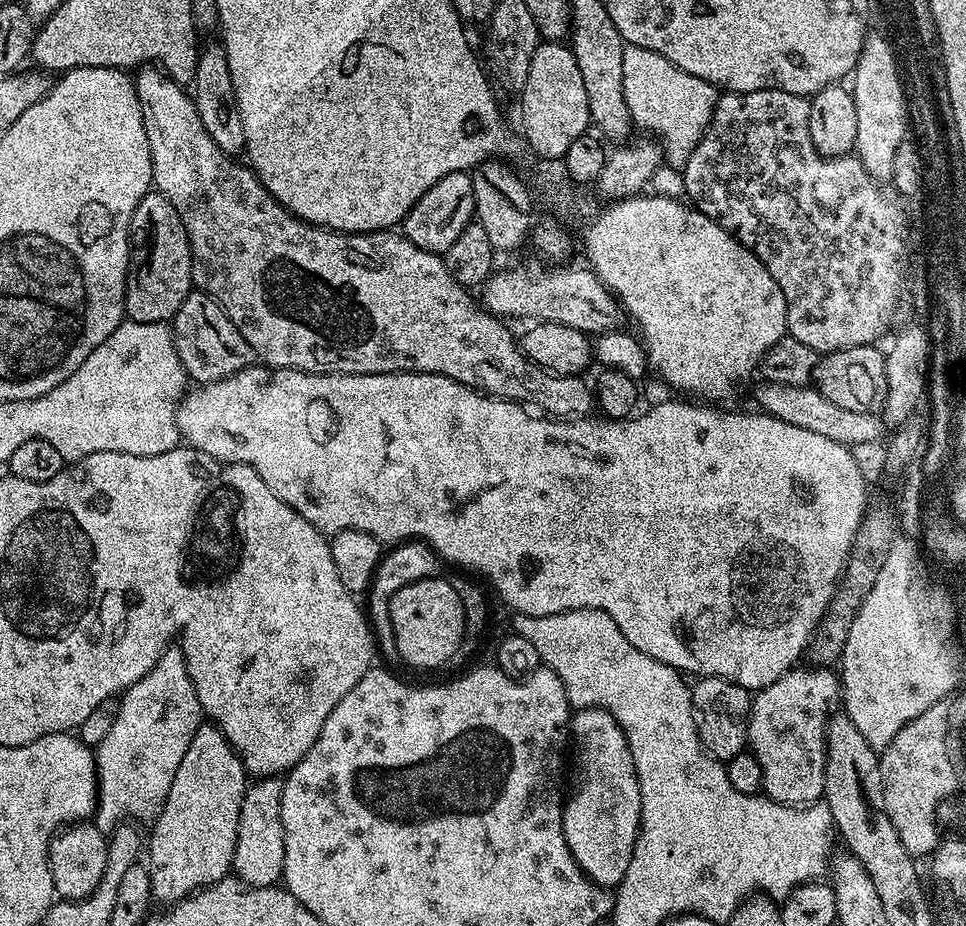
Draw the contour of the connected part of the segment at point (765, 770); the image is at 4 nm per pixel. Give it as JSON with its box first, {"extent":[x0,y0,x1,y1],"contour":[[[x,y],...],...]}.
{"extent":[747,666,842,808],"contour":[[[797,666],[778,678],[778,682],[759,689],[752,696],[752,709],[748,715],[747,747],[758,758],[758,766],[762,766],[763,795],[791,808],[817,803],[824,795],[828,753],[824,736],[828,733],[830,717],[842,704],[842,681],[831,667],[804,667]]]}

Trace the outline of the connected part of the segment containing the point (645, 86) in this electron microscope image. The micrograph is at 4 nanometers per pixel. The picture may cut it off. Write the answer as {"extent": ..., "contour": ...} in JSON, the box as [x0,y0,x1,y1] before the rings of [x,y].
{"extent":[622,46,716,169],"contour":[[[628,46],[622,54],[622,94],[626,94],[633,125],[660,141],[667,167],[683,169],[716,109],[716,85],[686,74],[654,50]]]}

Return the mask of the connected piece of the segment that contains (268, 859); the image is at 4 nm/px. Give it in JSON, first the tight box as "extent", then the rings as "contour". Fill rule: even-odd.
{"extent":[232,778,284,888],"contour":[[[260,778],[249,783],[238,814],[238,838],[234,846],[232,872],[250,888],[271,888],[281,883],[284,875],[284,827],[282,826],[282,790],[280,778]]]}

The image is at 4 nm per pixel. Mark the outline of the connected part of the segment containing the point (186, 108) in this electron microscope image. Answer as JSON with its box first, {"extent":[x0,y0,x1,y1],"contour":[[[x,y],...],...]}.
{"extent":[134,66,594,418],"contour":[[[144,66],[135,73],[134,83],[138,102],[142,110],[142,126],[146,126],[146,142],[150,142],[150,158],[152,159],[152,183],[155,191],[170,198],[170,206],[178,210],[178,218],[182,218],[182,226],[188,235],[192,247],[192,282],[199,291],[214,299],[226,310],[226,314],[238,326],[242,338],[252,348],[255,359],[261,365],[269,368],[293,368],[299,372],[318,372],[335,374],[337,376],[373,376],[383,372],[429,372],[457,380],[468,388],[475,388],[489,396],[501,400],[514,400],[521,406],[537,404],[541,413],[552,418],[584,418],[594,408],[594,392],[591,387],[583,384],[580,376],[558,376],[546,368],[540,368],[533,360],[524,355],[521,345],[512,337],[501,317],[492,315],[479,303],[471,300],[469,289],[463,288],[450,274],[444,265],[443,255],[427,252],[414,242],[410,242],[399,231],[385,230],[382,232],[335,232],[333,228],[319,228],[316,224],[308,224],[288,212],[262,186],[251,167],[245,166],[239,159],[218,150],[218,145],[210,134],[206,134],[206,126],[202,126],[202,118],[198,118],[195,99],[188,96],[183,87],[177,84],[167,72],[155,67]]]}

